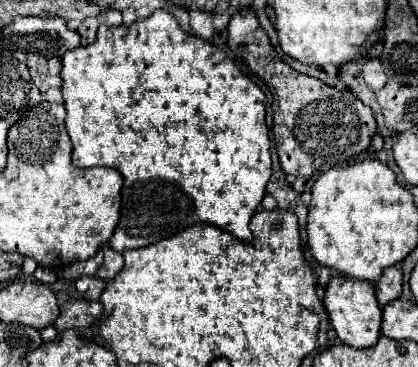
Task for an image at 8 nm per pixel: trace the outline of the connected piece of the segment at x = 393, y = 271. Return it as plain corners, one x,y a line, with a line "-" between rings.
396,266
384,268
380,280
374,282
374,288
376,288
376,298
378,298
380,306
386,306
392,300
396,300
402,292
402,272
400,272
400,268
396,268

